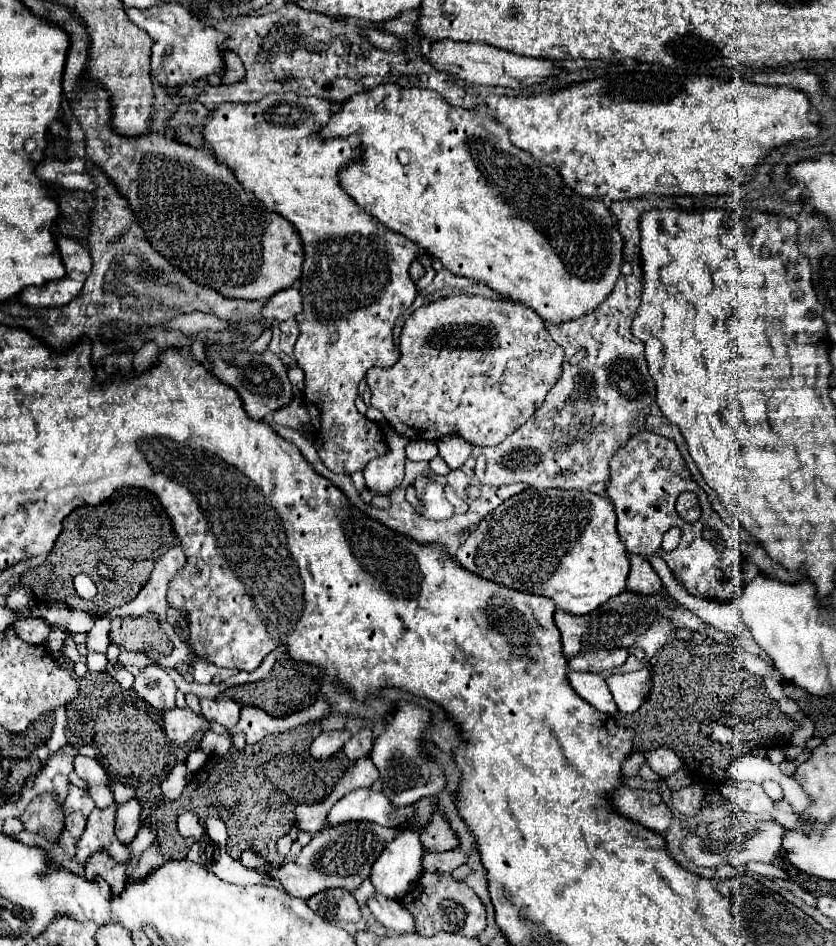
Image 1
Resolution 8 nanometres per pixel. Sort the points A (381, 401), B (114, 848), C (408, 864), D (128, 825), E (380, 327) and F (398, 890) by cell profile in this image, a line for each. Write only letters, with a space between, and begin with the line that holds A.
A
B
C F
D
E

